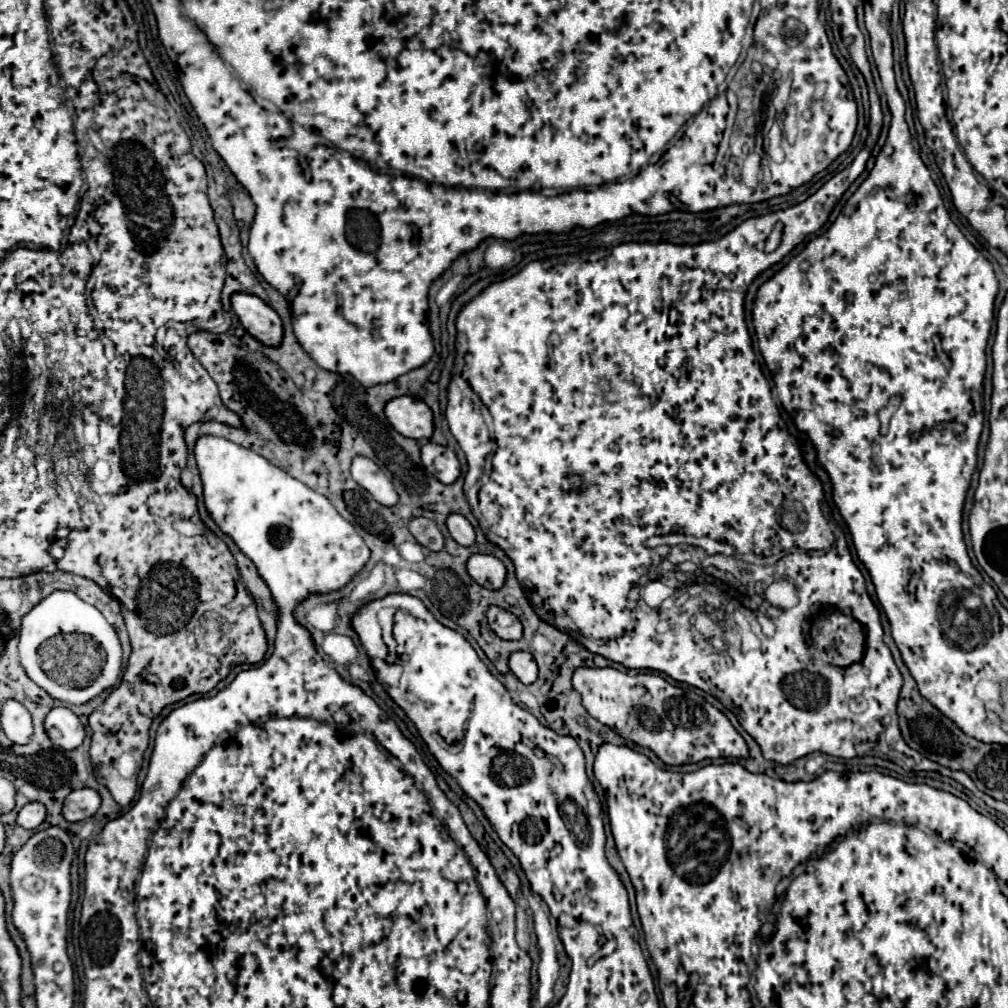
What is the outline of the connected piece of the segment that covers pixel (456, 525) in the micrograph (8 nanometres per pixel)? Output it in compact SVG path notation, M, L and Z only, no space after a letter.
M450 515L448 521L446 521L446 525L448 525L448 531L450 531L452 539L458 545L470 547L474 543L474 539L476 539L474 527L470 525L470 521L466 517L462 517L462 515Z

